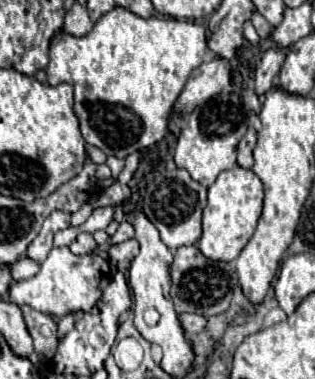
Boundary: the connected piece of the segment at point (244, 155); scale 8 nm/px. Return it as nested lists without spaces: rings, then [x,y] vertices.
[[[249,128],[247,136],[239,142],[239,158],[237,158],[239,166],[243,166],[243,168],[251,168],[253,166],[255,142],[257,142],[257,132],[255,132],[255,128]]]

